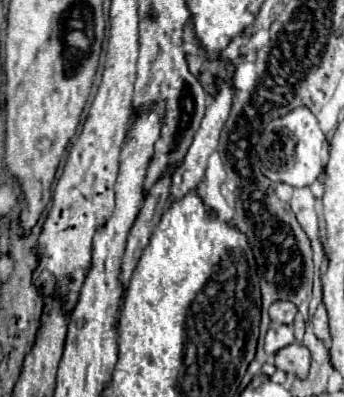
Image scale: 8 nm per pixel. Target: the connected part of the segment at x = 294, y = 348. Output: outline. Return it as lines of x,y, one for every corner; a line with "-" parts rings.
292,343
276,353
276,367
292,373
298,379
306,379
310,369
310,351
302,343

